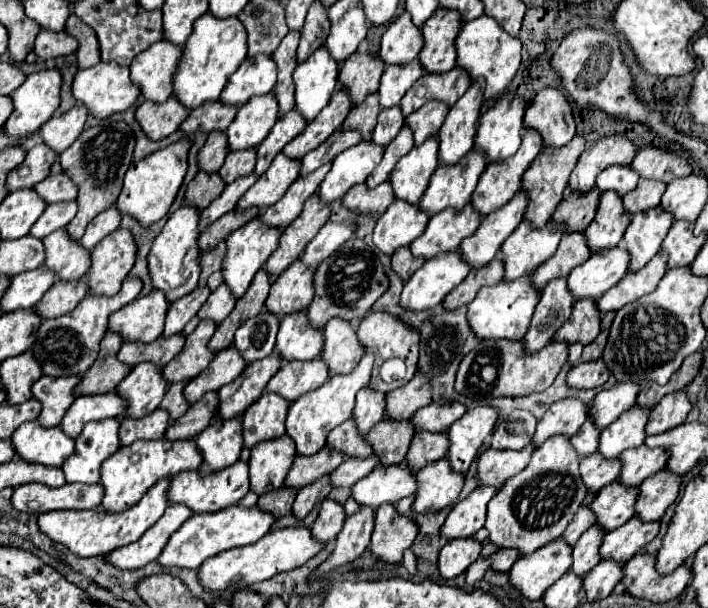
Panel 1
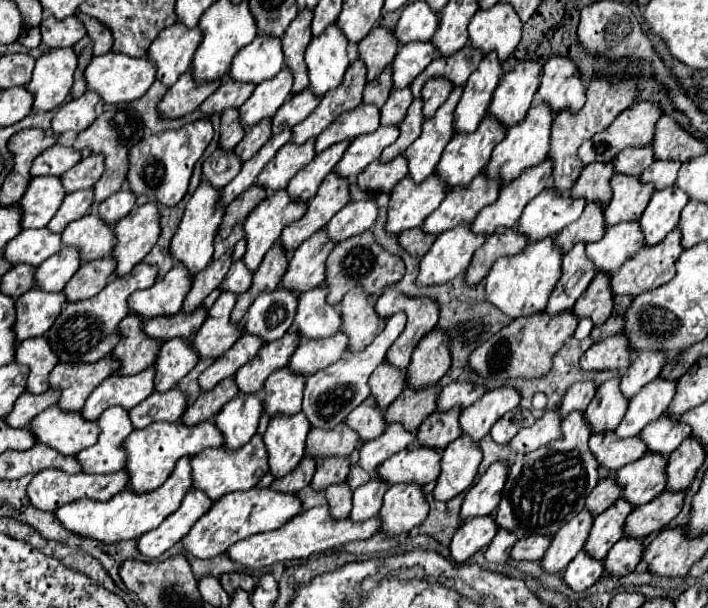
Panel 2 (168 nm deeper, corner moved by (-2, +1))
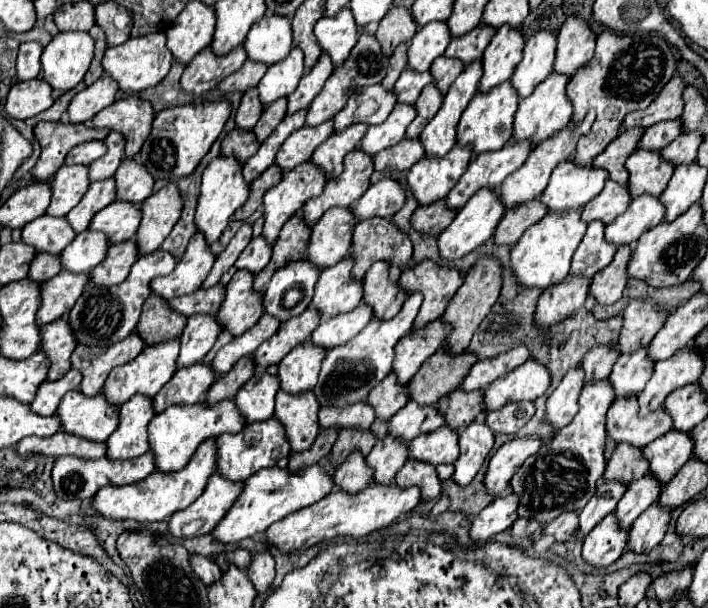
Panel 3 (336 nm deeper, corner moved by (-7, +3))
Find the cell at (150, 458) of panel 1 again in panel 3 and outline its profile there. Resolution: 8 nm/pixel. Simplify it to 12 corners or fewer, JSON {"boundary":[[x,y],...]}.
{"boundary":[[233,400],[169,406],[149,422],[159,472],[179,472],[207,438],[237,434]]}

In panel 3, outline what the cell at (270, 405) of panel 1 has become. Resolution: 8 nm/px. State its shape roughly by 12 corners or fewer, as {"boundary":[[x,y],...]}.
{"boundary":[[303,342],[279,362],[281,390],[313,390],[325,350]]}

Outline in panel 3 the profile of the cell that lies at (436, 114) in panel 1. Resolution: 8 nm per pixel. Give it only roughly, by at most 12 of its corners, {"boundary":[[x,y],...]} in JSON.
{"boundary":[[435,58],[431,64],[433,84],[441,94],[463,72],[455,58]]}

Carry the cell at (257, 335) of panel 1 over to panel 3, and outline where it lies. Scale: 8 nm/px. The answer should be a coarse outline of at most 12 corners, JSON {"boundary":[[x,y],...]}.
{"boundary":[[307,260],[277,270],[263,308],[279,322],[305,312],[319,268]]}

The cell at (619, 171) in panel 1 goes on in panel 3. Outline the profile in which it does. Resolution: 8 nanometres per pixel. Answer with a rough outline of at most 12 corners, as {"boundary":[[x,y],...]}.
{"boundary":[[679,118],[643,132],[637,150],[661,152],[681,134]]}

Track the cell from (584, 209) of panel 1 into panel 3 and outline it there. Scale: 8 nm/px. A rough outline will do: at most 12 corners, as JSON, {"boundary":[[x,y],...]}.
{"boundary":[[623,130],[593,166],[625,186],[623,162],[635,150],[643,130]]}

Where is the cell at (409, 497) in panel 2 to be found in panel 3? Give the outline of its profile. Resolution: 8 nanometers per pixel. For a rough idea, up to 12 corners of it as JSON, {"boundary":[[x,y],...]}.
{"boundary":[[407,460],[395,484],[417,486],[421,502],[441,494],[441,482],[433,466]]}

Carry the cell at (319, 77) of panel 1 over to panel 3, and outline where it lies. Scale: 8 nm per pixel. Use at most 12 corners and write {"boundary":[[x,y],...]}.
{"boundary":[[351,10],[315,24],[321,52],[339,68],[359,38]]}

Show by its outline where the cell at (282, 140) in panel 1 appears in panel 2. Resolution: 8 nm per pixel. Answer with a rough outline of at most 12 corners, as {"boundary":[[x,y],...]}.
{"boundary":[[310,88],[282,104],[272,134],[292,128],[314,112],[320,98]]}

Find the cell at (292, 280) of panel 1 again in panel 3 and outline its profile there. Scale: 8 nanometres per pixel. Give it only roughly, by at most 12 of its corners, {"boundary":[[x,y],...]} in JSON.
{"boundary":[[349,208],[313,226],[305,260],[321,270],[349,254]]}

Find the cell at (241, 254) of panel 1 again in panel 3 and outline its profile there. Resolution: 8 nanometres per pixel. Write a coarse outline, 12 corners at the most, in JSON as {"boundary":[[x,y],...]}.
{"boundary":[[311,162],[283,174],[263,198],[263,238],[283,224],[325,186]]}

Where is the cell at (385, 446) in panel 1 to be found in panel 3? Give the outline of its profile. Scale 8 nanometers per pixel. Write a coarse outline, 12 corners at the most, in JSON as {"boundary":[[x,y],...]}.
{"boundary":[[439,348],[409,382],[409,398],[437,404],[477,358]]}

